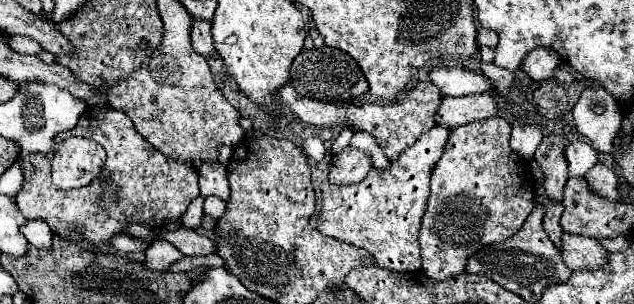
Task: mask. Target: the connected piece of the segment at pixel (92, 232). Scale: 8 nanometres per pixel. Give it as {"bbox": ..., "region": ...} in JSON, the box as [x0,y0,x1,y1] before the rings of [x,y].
{"bbox":[16,107,200,247],"region":[[[88,107],[82,113],[78,127],[58,135],[56,143],[72,135],[94,139],[104,147],[108,159],[100,175],[86,187],[62,191],[56,189],[50,179],[52,153],[44,157],[30,155],[22,163],[26,183],[16,195],[20,213],[30,221],[46,221],[52,233],[58,237],[88,241],[98,247],[100,243],[108,243],[114,235],[124,233],[130,223],[144,223],[148,229],[160,227],[162,223],[180,225],[190,201],[200,197],[198,173],[180,161],[168,161],[134,129],[130,117],[122,111],[112,107]]]}

